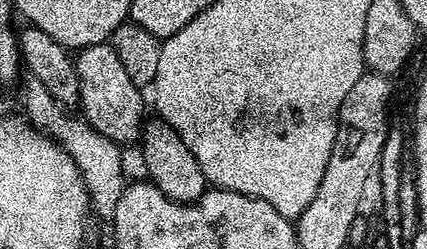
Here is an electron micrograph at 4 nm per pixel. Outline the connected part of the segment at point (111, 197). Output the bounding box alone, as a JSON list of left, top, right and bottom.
[20,77,126,219]

